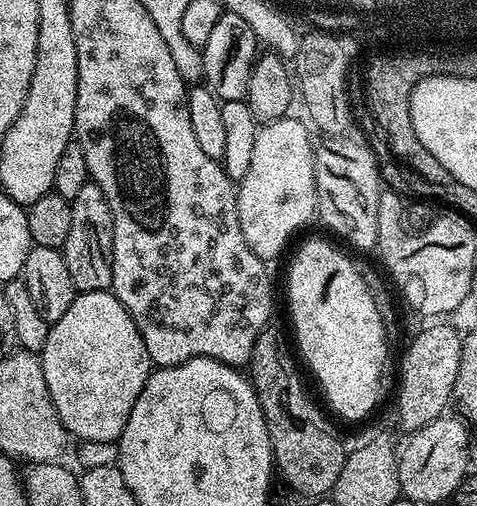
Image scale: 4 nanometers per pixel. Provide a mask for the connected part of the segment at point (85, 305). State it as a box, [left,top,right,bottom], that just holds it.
[39,290,151,443]

